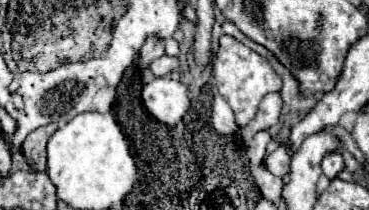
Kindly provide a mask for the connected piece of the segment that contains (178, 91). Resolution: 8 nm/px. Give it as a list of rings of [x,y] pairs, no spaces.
[[[169,76],[155,78],[145,84],[141,96],[145,108],[167,126],[175,126],[189,112],[191,106],[187,86]]]

